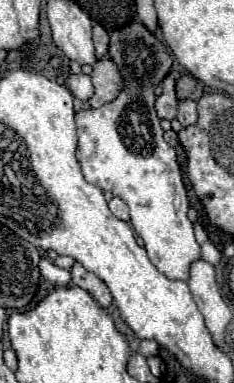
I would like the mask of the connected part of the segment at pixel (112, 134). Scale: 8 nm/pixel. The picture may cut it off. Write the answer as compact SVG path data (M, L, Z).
M131 21L129 25L115 29L109 41L109 57L119 65L123 75L123 89L119 97L99 109L81 109L75 113L77 123L77 159L85 179L97 185L101 191L111 191L115 197L123 199L129 205L131 223L137 235L145 241L145 251L151 263L169 279L189 277L189 265L201 257L199 245L193 235L193 223L187 219L189 199L183 185L181 169L177 163L175 149L169 147L163 139L163 129L159 125L159 117L155 113L155 87L163 83L163 77L169 75L173 57L169 47L159 39L157 33L151 33L143 23Z

